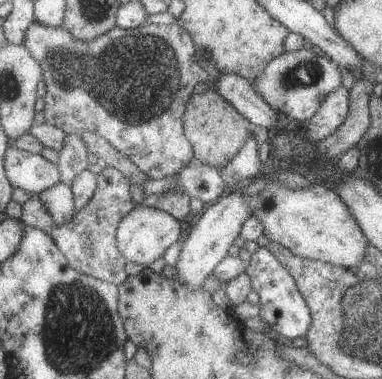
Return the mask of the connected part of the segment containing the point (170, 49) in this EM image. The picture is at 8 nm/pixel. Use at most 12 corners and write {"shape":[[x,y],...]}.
{"shape":[[35,19],[46,123],[100,134],[155,180],[196,159],[182,25],[84,41]]}

